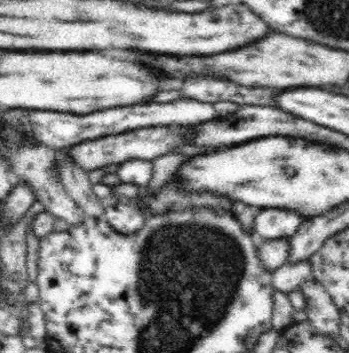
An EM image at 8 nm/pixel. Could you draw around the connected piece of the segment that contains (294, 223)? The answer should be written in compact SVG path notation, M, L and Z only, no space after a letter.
M261 209L255 217L253 231L258 240L290 239L305 221L306 219L295 211Z

